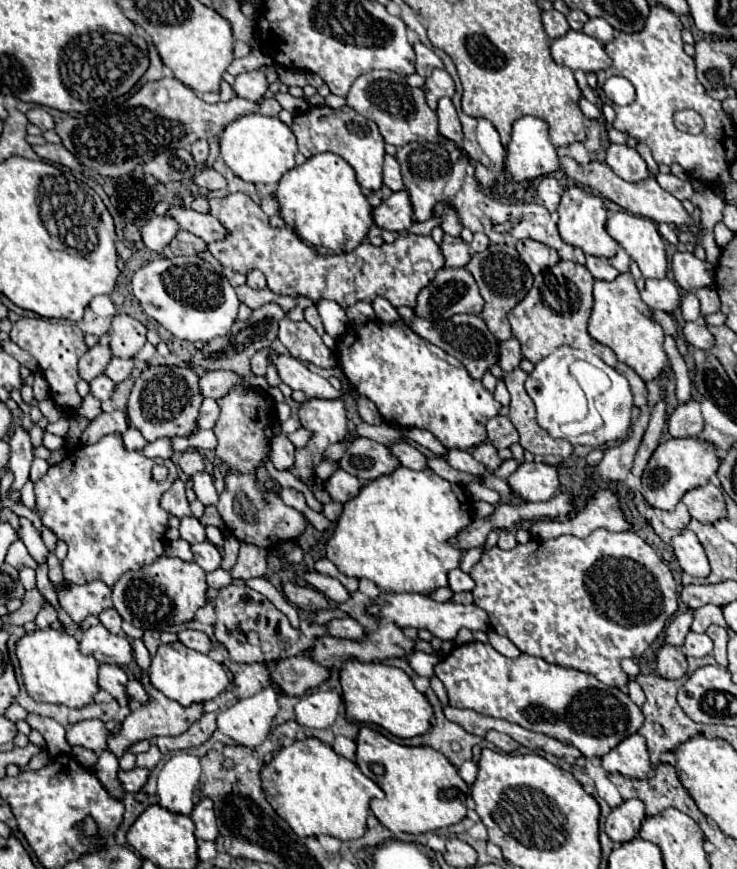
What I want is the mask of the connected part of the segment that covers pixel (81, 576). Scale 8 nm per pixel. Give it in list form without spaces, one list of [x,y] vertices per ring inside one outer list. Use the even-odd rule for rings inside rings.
[[[104,436],[96,444],[84,444],[78,450],[72,450],[72,458],[50,466],[48,474],[34,484],[36,508],[40,510],[42,524],[56,532],[60,540],[68,544],[68,556],[62,562],[64,578],[70,584],[88,584],[102,580],[106,586],[112,586],[124,572],[138,570],[148,566],[164,554],[164,532],[168,528],[168,512],[158,504],[160,496],[172,486],[178,478],[178,466],[172,460],[164,458],[144,458],[138,452],[128,452],[122,448],[120,436]],[[162,464],[168,468],[168,478],[156,482],[152,468]]]

